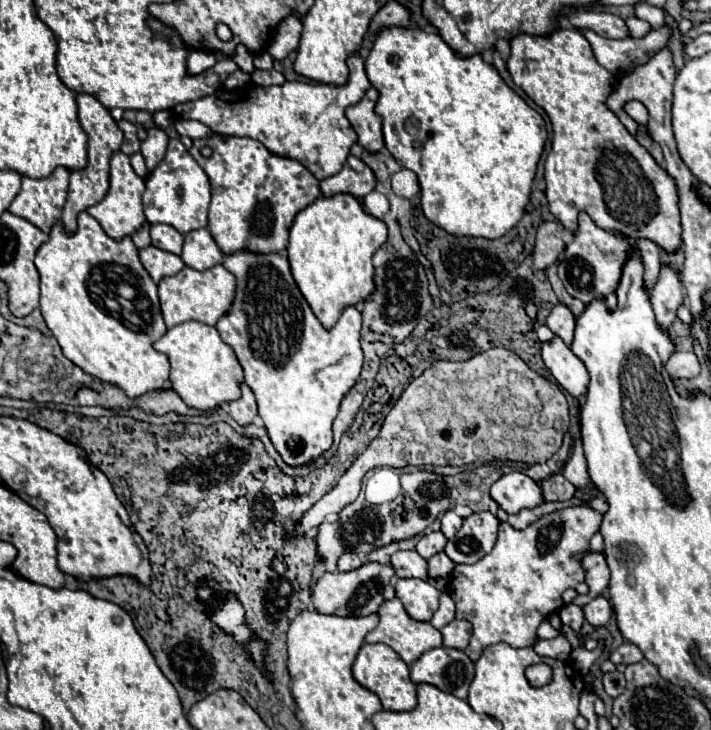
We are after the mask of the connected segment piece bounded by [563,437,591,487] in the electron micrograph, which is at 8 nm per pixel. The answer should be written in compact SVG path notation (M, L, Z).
M579 437L573 443L573 453L571 453L571 457L563 469L563 477L567 481L571 481L575 487L589 487L591 485L591 479L587 473L587 459L585 459L583 445L581 445Z

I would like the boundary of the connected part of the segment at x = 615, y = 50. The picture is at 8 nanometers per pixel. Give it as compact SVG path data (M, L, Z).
M663 25L655 31L649 31L641 39L605 39L595 31L585 31L585 39L591 43L593 53L607 71L613 75L629 73L633 67L647 63L657 51L667 47L671 39L671 27Z

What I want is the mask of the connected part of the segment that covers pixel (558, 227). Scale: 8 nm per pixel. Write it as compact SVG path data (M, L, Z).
M545 221L537 229L537 243L533 249L535 269L547 269L563 251L563 225L557 221Z

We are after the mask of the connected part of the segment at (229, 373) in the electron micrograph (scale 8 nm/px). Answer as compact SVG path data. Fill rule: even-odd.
M185 321L167 329L167 333L153 343L153 347L169 357L171 387L189 407L207 411L225 401L237 399L241 393L239 383L243 381L243 369L235 357L233 347L219 337L215 327L199 321Z

